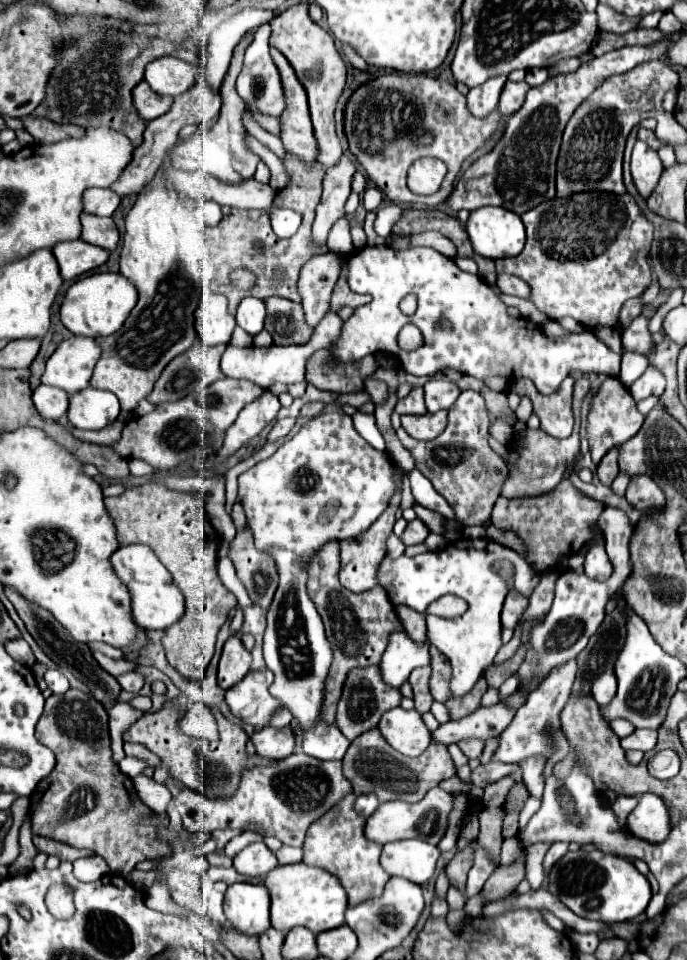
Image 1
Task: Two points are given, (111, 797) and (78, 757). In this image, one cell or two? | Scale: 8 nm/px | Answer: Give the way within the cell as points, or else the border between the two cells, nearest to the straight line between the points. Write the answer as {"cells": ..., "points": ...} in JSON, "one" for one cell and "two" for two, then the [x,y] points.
{"cells":"one","points":[[71,765]]}

